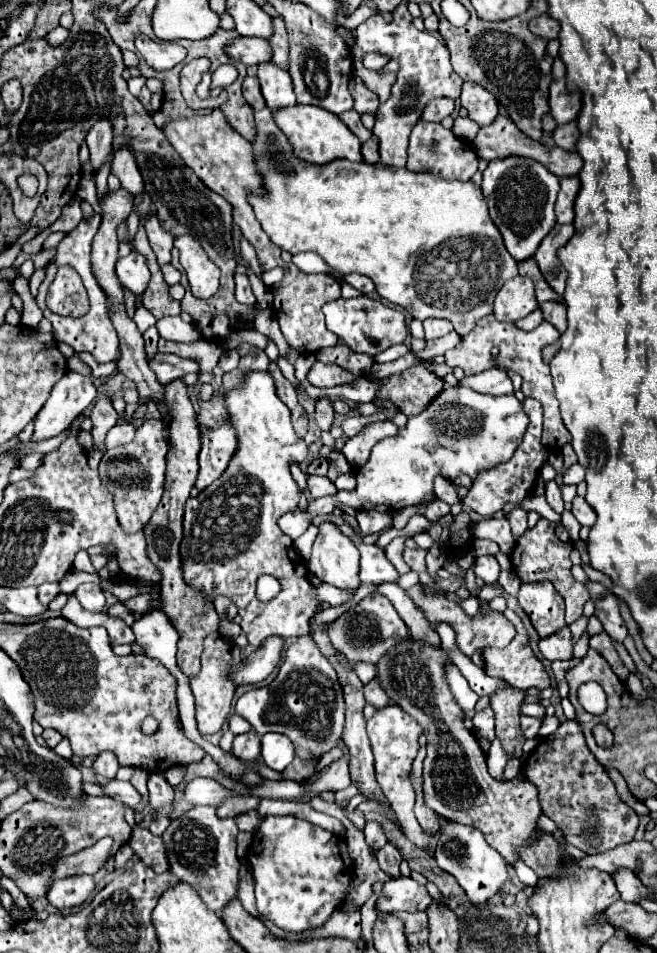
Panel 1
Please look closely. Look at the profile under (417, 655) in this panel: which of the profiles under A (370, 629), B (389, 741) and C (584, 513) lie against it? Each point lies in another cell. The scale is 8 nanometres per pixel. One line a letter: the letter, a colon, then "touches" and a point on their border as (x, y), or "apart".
A: touches (391, 647)
B: touches (408, 715)
C: apart

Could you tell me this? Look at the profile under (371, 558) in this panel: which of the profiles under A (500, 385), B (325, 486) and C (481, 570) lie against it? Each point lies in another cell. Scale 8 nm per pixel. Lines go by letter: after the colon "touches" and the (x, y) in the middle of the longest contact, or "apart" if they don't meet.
A: apart
B: apart
C: apart

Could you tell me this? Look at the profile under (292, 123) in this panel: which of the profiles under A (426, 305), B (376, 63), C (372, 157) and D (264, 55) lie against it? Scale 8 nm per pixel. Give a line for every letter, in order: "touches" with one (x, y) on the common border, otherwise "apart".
A: touches (298, 156)
B: apart
C: touches (361, 152)
D: apart

